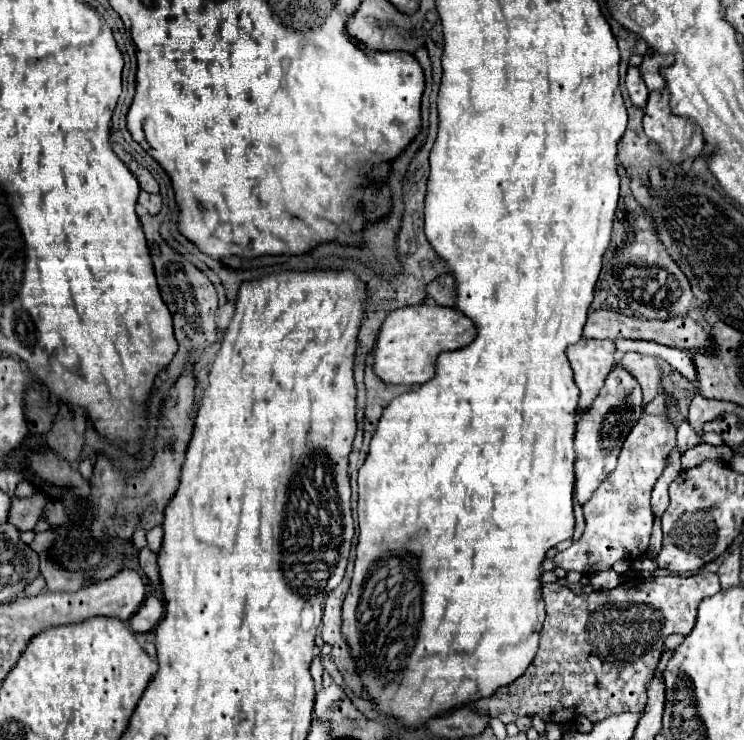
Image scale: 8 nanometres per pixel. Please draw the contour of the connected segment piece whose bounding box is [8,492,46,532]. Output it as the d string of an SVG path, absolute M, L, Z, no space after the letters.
M36 492L32 498L28 498L28 502L26 502L26 500L22 500L22 502L12 500L12 506L18 506L18 508L14 508L14 510L10 512L8 522L22 526L22 528L20 528L22 532L24 532L24 530L32 530L32 526L30 526L28 522L38 520L38 514L42 514L44 504L46 504L46 498L44 498L42 492Z

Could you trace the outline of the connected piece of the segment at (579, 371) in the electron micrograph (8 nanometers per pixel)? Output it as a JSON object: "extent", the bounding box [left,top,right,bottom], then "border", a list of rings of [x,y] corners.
{"extent":[568,338,614,416],"border":[[[582,338],[578,344],[568,348],[568,360],[574,370],[574,380],[580,390],[578,416],[586,412],[592,404],[594,396],[602,388],[610,368],[614,368],[614,342],[612,340],[586,340]]]}

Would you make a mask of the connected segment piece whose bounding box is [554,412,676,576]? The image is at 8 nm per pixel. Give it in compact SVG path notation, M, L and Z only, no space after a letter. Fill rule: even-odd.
M646 414L630 430L618 456L618 466L594 490L592 498L582 506L586 518L584 534L572 542L570 548L554 556L554 564L564 570L576 570L590 576L600 570L612 568L618 560L638 560L648 550L654 514L650 508L650 492L666 466L668 452L676 446L676 428L668 414ZM626 502L634 502L636 510L630 512Z

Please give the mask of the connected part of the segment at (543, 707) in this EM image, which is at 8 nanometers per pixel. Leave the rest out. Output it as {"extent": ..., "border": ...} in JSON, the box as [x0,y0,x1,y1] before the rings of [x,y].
{"extent":[474,572,720,724],"border":[[[698,572],[698,574],[690,576],[690,578],[680,578],[680,576],[652,576],[652,578],[644,580],[644,582],[642,582],[642,578],[630,578],[630,580],[622,582],[620,586],[616,586],[612,590],[600,590],[600,592],[590,592],[590,594],[584,594],[584,592],[582,594],[576,594],[574,590],[570,590],[570,588],[558,584],[558,582],[544,584],[542,586],[542,598],[546,602],[546,620],[544,620],[544,628],[540,632],[540,646],[538,646],[538,652],[536,652],[534,660],[532,660],[532,664],[528,666],[528,670],[518,680],[514,680],[508,686],[498,688],[492,696],[480,698],[474,704],[476,704],[478,710],[482,710],[482,712],[486,712],[490,716],[500,718],[504,724],[514,722],[518,716],[532,716],[532,714],[538,714],[544,722],[558,722],[558,720],[570,720],[570,722],[574,722],[574,718],[580,716],[580,714],[584,714],[592,722],[598,722],[598,720],[604,720],[606,716],[620,714],[620,712],[642,712],[646,708],[646,700],[648,700],[646,686],[648,686],[648,682],[654,676],[656,664],[658,664],[660,654],[662,654],[664,638],[668,638],[670,634],[682,634],[682,636],[686,636],[690,632],[690,628],[694,626],[696,610],[698,610],[698,604],[702,600],[702,596],[712,596],[718,590],[720,590],[720,582],[718,582],[718,574],[714,574],[714,572]]]}

